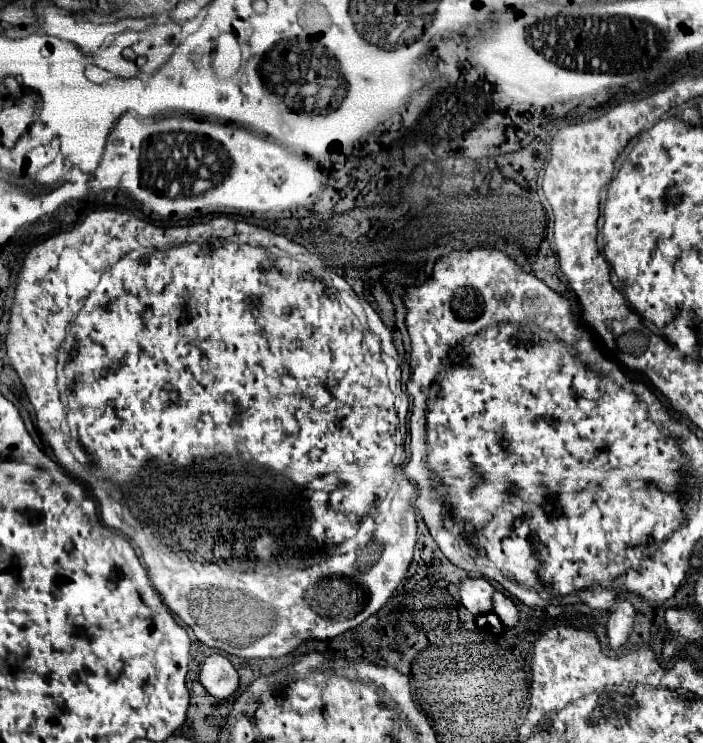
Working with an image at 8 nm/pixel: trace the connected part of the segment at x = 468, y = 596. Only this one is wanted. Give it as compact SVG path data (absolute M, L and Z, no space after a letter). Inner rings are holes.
M466 578L460 586L462 604L474 616L492 612L492 596L494 586L484 578Z

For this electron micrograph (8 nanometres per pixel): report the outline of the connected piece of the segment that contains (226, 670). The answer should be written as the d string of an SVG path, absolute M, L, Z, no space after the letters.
M212 654L204 660L200 666L200 682L218 700L230 698L240 686L236 668L220 654Z

